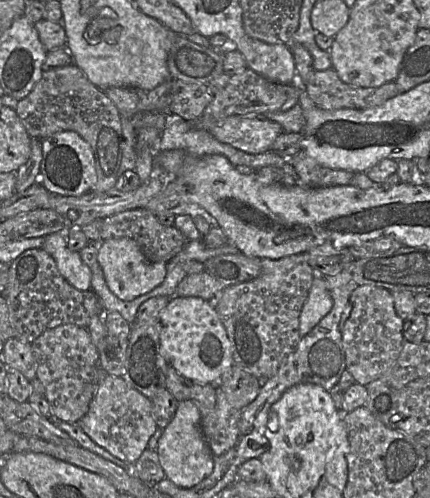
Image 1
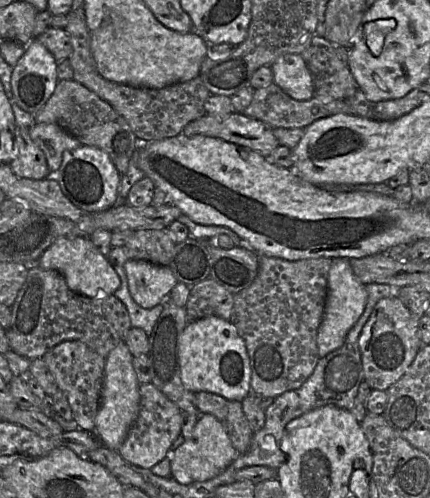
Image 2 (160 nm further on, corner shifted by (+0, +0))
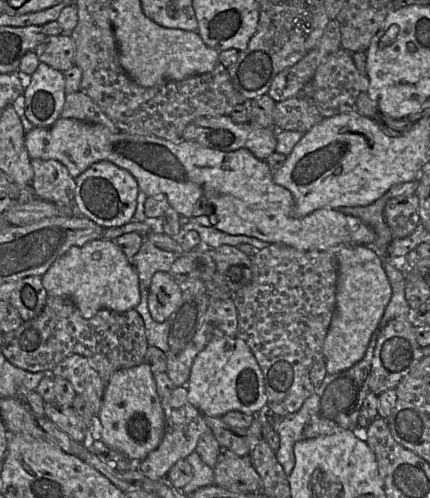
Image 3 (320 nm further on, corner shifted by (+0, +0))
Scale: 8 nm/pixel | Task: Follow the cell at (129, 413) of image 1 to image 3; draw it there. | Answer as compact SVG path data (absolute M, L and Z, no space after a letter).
M175 387L168 397L160 398L164 412L165 428L159 446L150 452L145 459L138 462L138 471L152 480L166 477L170 468L179 460L195 451L203 434L209 432L202 413L188 402L188 390L185 387Z

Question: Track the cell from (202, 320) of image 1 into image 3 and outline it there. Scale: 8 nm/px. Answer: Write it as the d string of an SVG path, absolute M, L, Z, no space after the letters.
M240 337L212 340L196 356L186 388L188 402L203 416L221 418L230 411L256 415L267 403L261 368L248 344Z

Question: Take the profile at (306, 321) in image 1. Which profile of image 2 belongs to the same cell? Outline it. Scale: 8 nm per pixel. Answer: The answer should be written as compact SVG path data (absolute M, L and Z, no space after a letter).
M332 259L328 274L324 313L317 332L317 347L320 357L327 355L343 345L347 333L363 314L367 299L368 293L365 285L353 273L349 259Z

